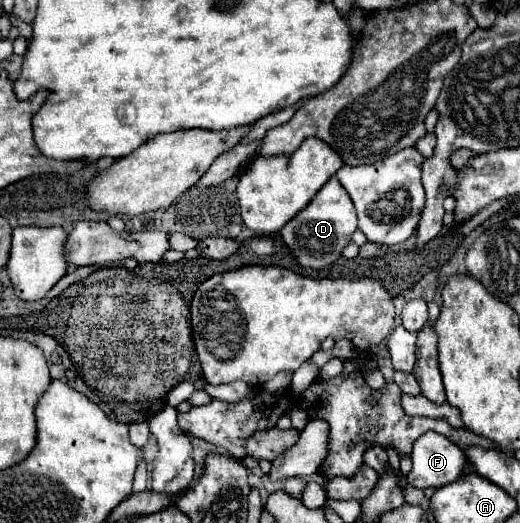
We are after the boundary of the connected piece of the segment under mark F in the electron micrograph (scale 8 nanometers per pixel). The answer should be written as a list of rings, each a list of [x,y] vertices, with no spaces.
[[[428,430],[414,442],[412,470],[406,480],[414,488],[440,488],[454,482],[466,464],[466,454],[442,434]]]

